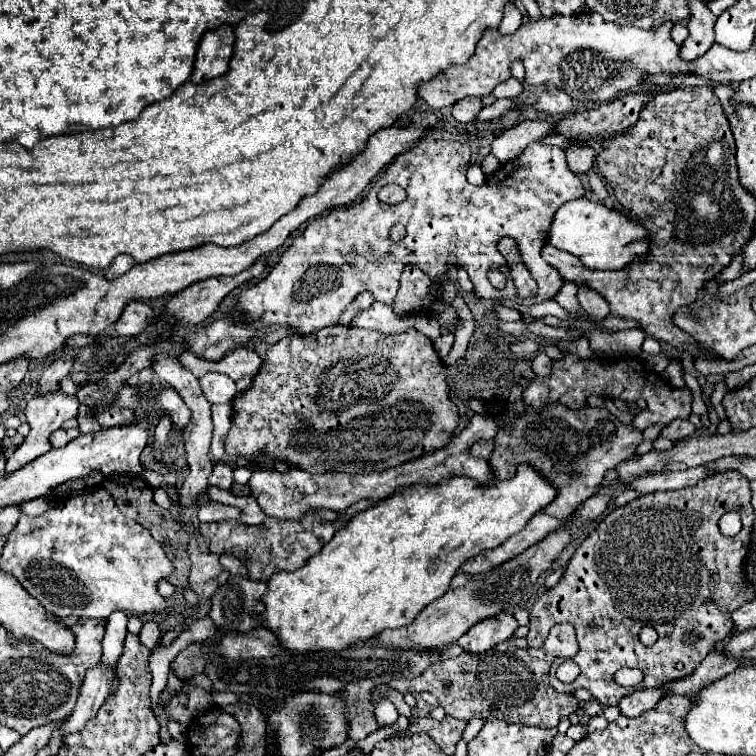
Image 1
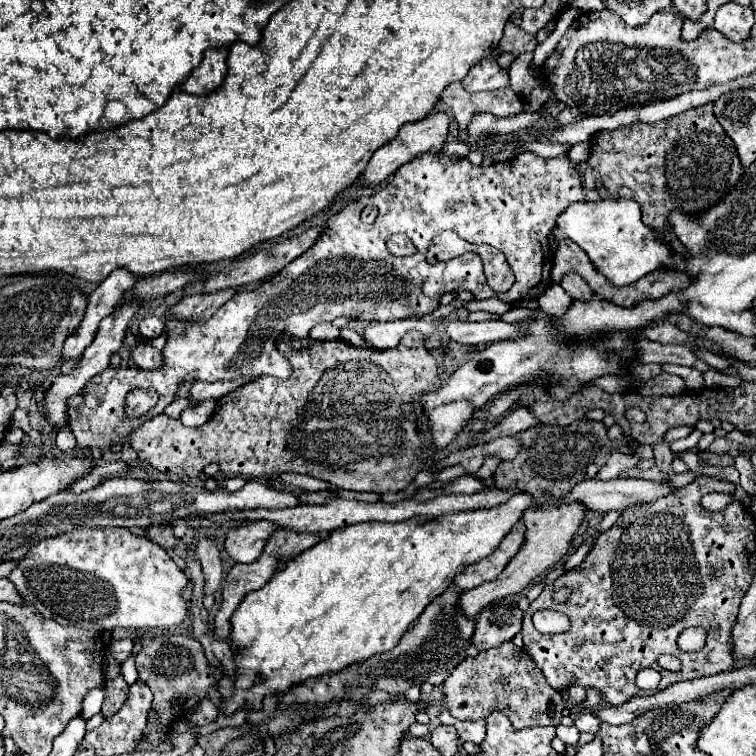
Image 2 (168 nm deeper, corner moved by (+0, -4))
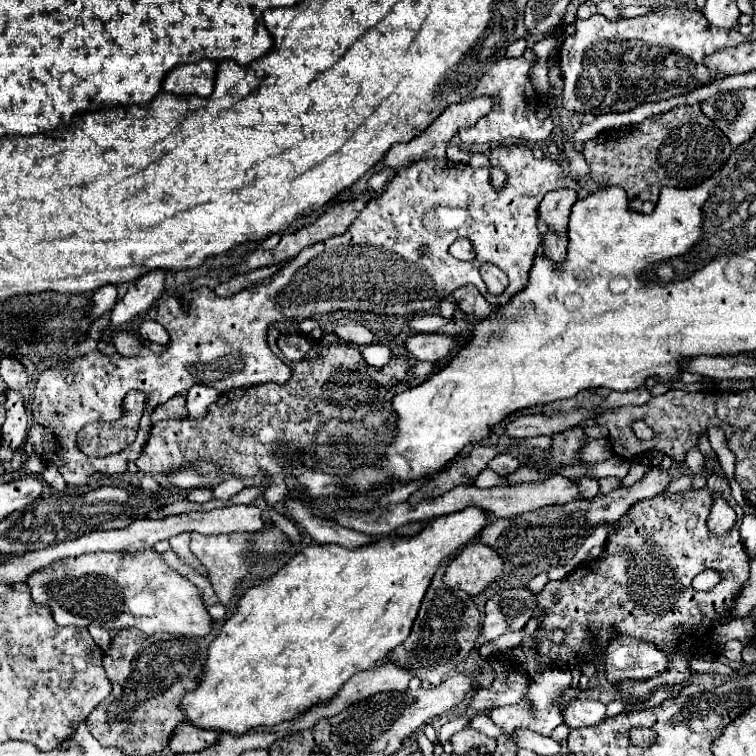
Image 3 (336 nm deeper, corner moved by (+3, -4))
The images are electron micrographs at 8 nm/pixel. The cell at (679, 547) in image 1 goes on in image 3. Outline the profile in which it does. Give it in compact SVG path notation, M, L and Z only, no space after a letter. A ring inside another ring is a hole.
M712 474L708 478L708 484L700 490L688 488L688 490L676 492L676 494L664 492L654 498L636 502L614 524L616 530L608 536L606 554L602 558L584 560L582 564L578 564L574 568L574 572L570 576L566 576L564 580L550 580L542 588L542 592L536 594L538 610L534 612L534 618L540 620L538 630L550 632L550 630L564 628L564 634L566 634L564 642L560 642L560 644L556 644L548 638L536 638L538 654L550 658L550 664L548 664L550 668L572 668L572 666L582 666L582 664L590 662L592 658L600 660L604 656L608 644L614 638L632 636L632 638L638 638L644 642L652 642L662 652L668 652L670 664L664 672L660 672L658 676L652 676L648 680L620 680L618 686L626 696L648 698L656 688L664 688L664 686L674 688L674 686L688 682L696 674L690 670L688 658L696 658L700 654L710 652L714 628L728 622L730 610L734 608L742 588L746 586L746 582L750 578L750 556L740 538L742 516L744 516L744 510L730 496L730 484L718 474ZM714 490L720 490L724 494L724 498L728 500L728 504L732 506L732 510L736 512L736 526L724 538L710 534L706 528L706 518L708 518L710 506L712 506L710 494ZM706 568L716 568L722 574L722 582L708 592L698 592L692 588L692 578ZM554 592L558 592L562 596L558 604L552 602Z

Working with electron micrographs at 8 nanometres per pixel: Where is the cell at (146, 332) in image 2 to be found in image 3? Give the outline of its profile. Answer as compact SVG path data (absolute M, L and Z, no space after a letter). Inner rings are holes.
M146 320L142 326L140 326L140 336L142 340L146 342L158 342L158 344L168 344L168 332L162 324L158 324L156 320Z

